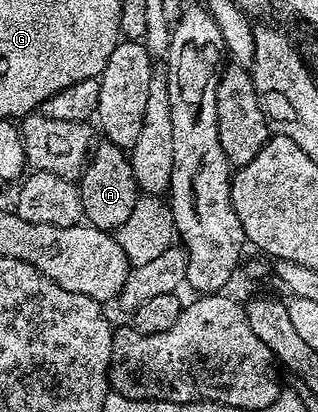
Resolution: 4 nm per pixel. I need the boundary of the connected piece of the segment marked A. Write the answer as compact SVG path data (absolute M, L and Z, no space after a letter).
M110 143L96 144L88 160L87 166L83 168L83 176L78 178L79 194L81 195L81 207L86 224L105 229L108 231L117 231L133 214L134 205L141 198L139 184L135 182L133 167L129 160L128 154L119 149L116 145Z

